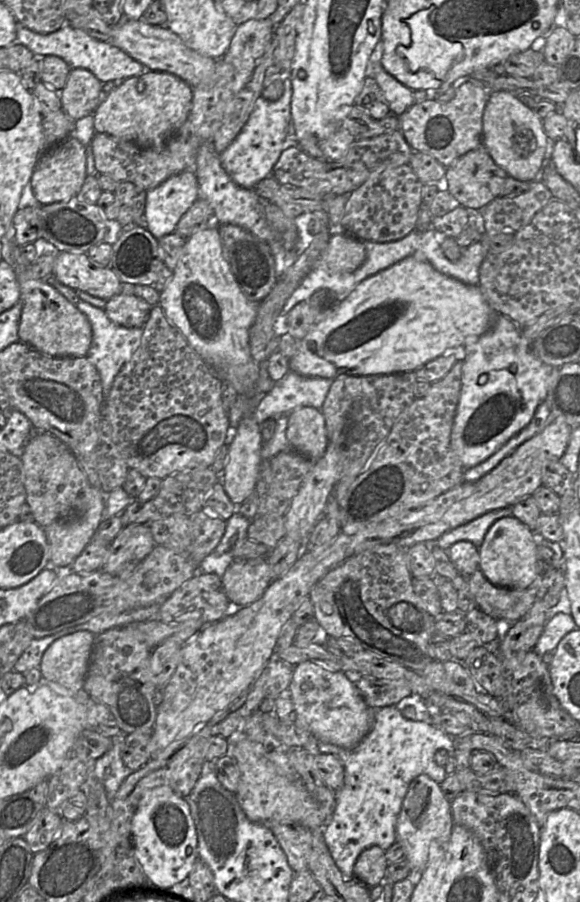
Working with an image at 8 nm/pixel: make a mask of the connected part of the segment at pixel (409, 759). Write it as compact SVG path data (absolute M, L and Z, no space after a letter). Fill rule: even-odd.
M395 705L375 710L375 721L371 730L352 748L346 749L319 741L318 752L335 755L342 762L345 770L344 784L336 792L334 811L322 829L324 841L345 880L355 878L354 864L365 849L379 846L385 851L396 841L396 823L411 781L420 774L426 774L440 784L448 776L444 767L439 766L434 760L438 749L447 750L449 756L454 755L456 748L453 737L430 722L405 718Z

